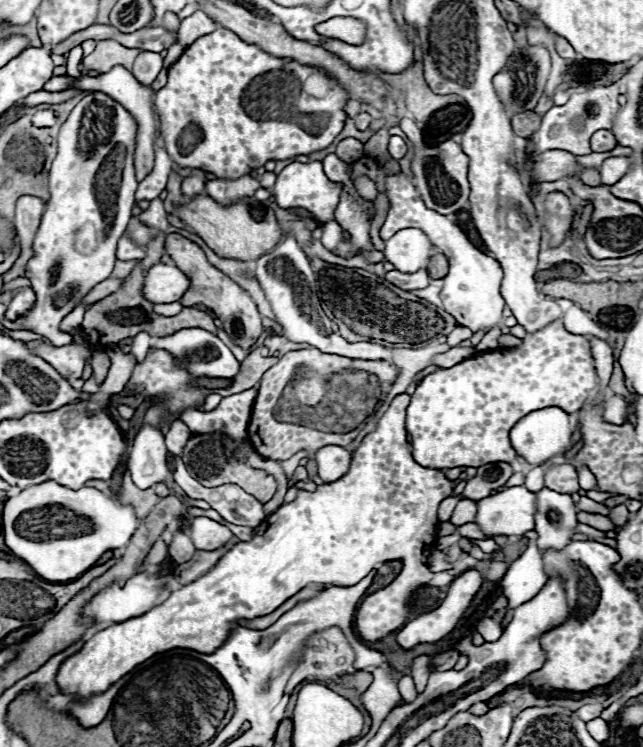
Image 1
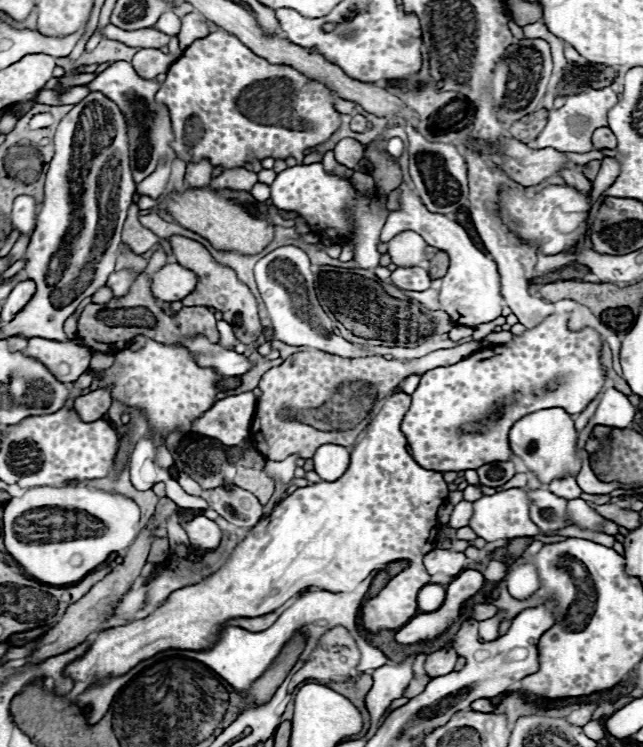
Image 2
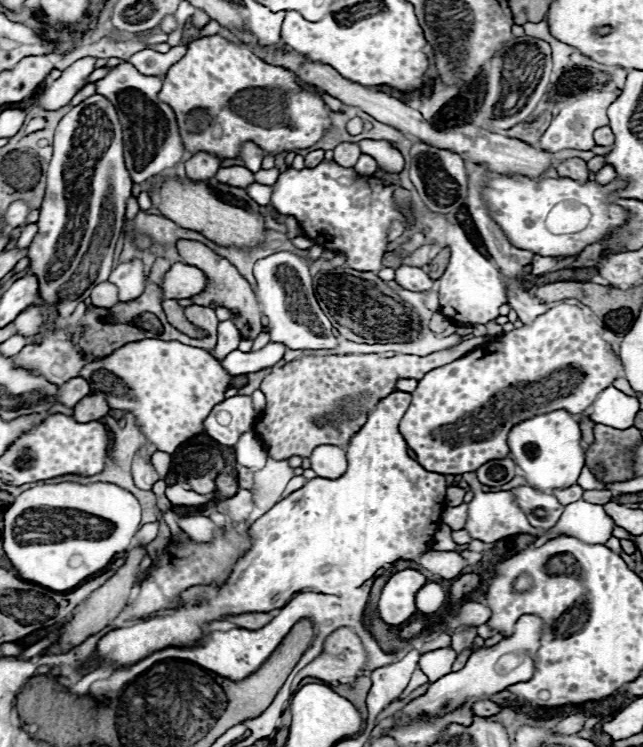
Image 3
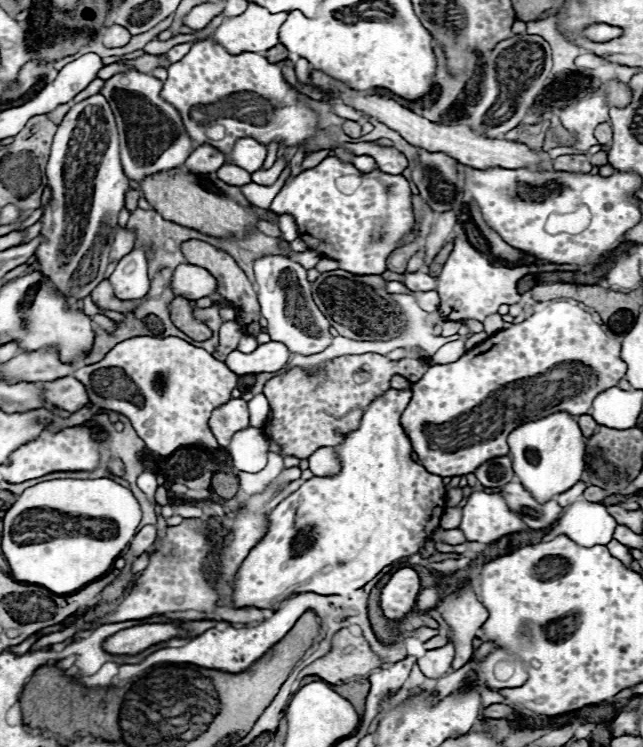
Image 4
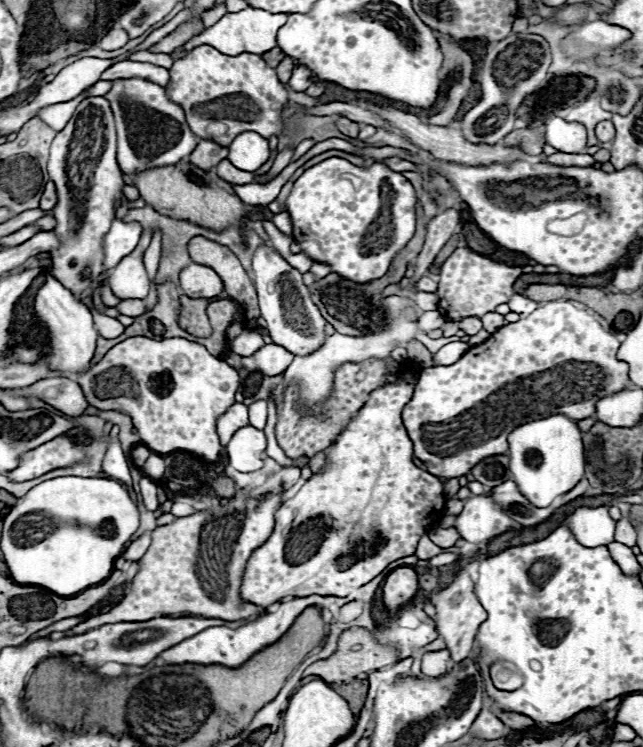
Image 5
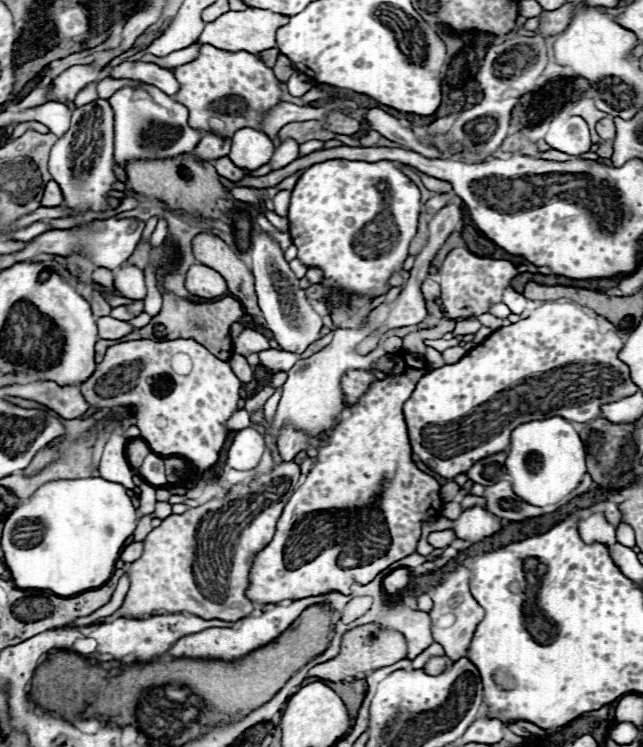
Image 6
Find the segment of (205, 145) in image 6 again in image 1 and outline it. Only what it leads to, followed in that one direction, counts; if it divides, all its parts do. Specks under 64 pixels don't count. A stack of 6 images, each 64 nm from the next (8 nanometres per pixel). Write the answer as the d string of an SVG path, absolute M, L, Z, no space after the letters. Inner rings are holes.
M192 170L192 174L184 178L180 190L182 190L182 194L184 194L186 198L192 198L192 196L204 194L204 184L206 184L206 172L202 172L202 170Z

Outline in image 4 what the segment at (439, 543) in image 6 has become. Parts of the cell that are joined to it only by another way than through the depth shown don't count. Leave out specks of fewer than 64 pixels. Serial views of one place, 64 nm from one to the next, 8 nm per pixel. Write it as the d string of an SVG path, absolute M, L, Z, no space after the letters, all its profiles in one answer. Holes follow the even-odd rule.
M438 528L438 530L434 532L432 540L444 540L444 542L448 542L448 544L464 544L464 542L466 542L464 532L460 532L458 528L454 528L454 530L442 530L442 528Z

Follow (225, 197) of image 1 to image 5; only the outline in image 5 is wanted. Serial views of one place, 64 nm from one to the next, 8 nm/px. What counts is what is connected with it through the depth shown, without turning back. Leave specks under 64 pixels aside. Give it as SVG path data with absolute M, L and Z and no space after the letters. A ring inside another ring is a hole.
M222 160L222 162L216 166L216 174L218 174L222 180L230 182L230 184L248 184L248 182L254 180L254 172L244 172L244 170L232 166L228 160Z

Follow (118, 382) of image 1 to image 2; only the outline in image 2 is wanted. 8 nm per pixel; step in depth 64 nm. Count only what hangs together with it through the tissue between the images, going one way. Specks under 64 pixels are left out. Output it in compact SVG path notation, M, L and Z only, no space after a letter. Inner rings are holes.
M112 384L108 388L98 388L94 390L92 394L84 394L84 396L78 396L74 400L74 408L76 412L80 414L80 418L84 422L92 422L92 420L98 420L102 418L110 404L112 404L112 398L110 398L110 392L112 392Z

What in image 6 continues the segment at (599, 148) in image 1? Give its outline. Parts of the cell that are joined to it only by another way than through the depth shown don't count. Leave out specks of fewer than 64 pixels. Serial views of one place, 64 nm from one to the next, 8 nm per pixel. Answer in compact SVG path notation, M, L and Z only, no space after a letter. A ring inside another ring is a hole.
M602 118L598 124L596 124L596 132L602 140L612 140L614 138L614 122L612 118Z

